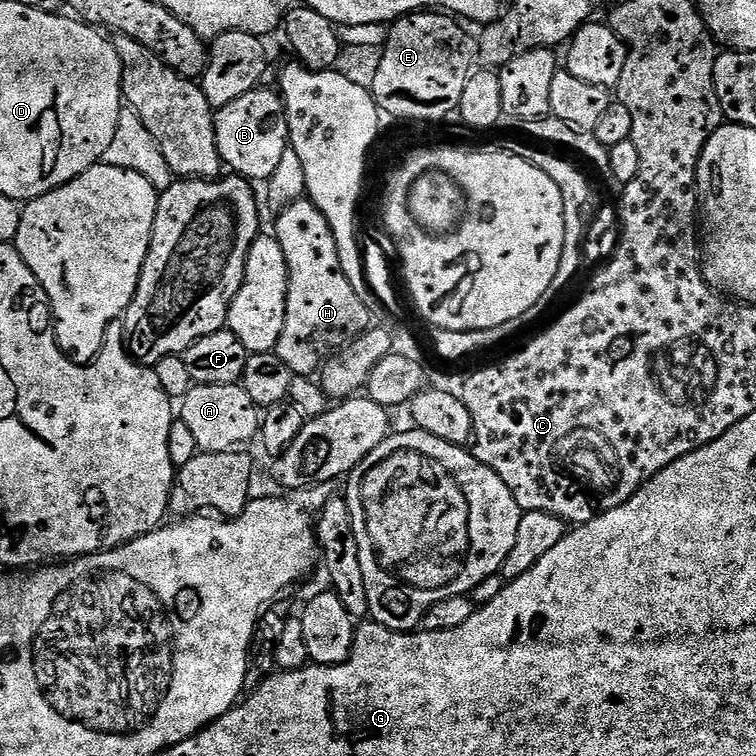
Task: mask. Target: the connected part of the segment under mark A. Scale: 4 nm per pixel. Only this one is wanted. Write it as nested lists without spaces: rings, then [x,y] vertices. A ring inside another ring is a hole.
[[[243,383],[238,384],[193,384],[191,390],[179,401],[178,416],[190,426],[190,430],[197,440],[200,452],[231,452],[244,446],[247,440],[257,439],[260,422],[262,419],[261,409],[246,394]]]

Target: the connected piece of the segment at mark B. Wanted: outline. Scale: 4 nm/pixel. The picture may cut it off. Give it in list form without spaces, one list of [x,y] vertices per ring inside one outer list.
[[[267,86],[255,88],[242,94],[234,102],[219,109],[216,117],[216,141],[218,154],[233,173],[243,176],[249,182],[267,182],[278,170],[282,154],[290,149],[288,143],[288,123],[284,113],[284,102],[279,91],[272,92]]]

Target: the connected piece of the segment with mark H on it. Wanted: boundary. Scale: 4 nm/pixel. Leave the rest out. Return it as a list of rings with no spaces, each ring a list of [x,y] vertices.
[[[301,198],[289,204],[275,217],[274,235],[282,246],[282,254],[286,254],[288,267],[288,301],[286,302],[286,322],[282,326],[282,334],[275,346],[275,354],[290,366],[293,377],[312,378],[324,367],[324,361],[335,356],[341,348],[345,348],[353,340],[357,340],[370,327],[370,313],[354,294],[354,286],[346,278],[342,270],[342,262],[338,258],[338,246],[334,242],[334,234],[330,230],[330,222],[314,206],[312,201]]]

